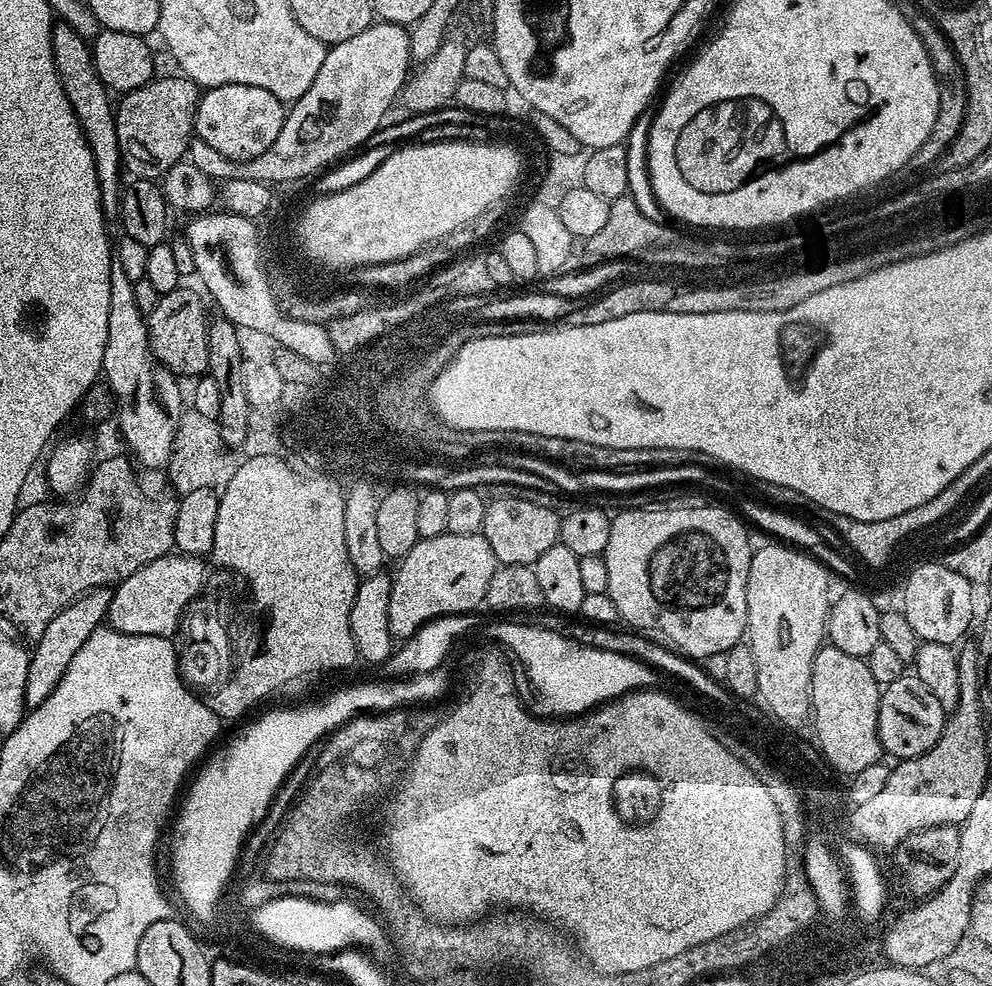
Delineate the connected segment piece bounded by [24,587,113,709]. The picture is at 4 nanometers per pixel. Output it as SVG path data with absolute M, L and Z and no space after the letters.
M111 587L92 588L78 599L59 611L47 623L42 638L34 642L29 653L26 686L24 687L24 703L29 709L37 708L53 693L55 686L65 673L74 654L81 649L83 642L99 627L107 617L109 604L112 601Z

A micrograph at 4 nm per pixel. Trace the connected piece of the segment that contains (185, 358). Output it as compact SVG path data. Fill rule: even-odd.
M187 286L175 288L174 291L163 293L154 310L147 313L148 344L161 367L168 368L172 374L185 378L203 375L208 369L209 317L201 298Z

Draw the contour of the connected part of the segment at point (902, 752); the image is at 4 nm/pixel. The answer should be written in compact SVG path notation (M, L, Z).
M914 674L898 678L898 682L883 685L878 706L878 738L885 753L896 756L897 761L909 760L928 752L944 729L946 709Z

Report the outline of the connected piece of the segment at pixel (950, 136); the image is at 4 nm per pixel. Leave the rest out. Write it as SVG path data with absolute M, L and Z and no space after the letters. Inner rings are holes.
M909 2L906 6L903 5L902 11L908 17L914 34L918 34L918 38L930 58L930 66L934 70L936 85L938 86L938 118L934 118L934 126L930 129L930 136L926 138L926 142L922 142L922 146L918 146L918 154L914 154L910 161L911 167L928 170L932 168L930 166L935 160L937 163L943 157L948 147L954 142L954 138L958 138L958 134L962 130L967 106L967 80L964 77L963 66L960 64L955 50L948 43L943 30L939 28L932 16L917 14L918 8L912 2ZM915 13L918 16L915 16Z

